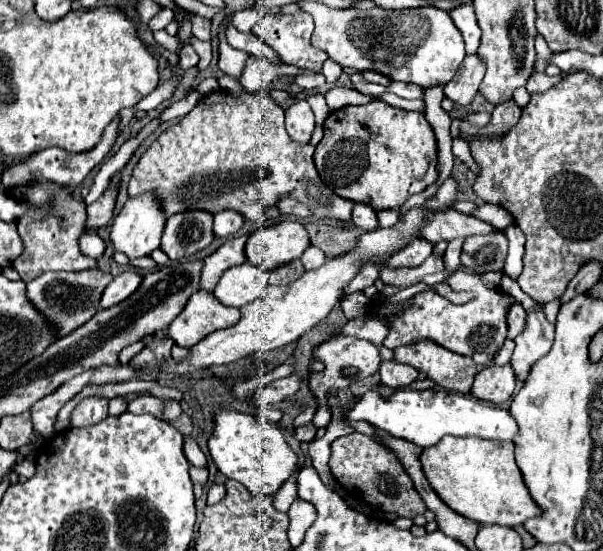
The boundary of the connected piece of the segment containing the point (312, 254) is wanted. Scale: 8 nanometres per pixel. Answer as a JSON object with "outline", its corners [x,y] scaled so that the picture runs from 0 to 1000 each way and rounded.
{"outline":[[[511,448],[511,456],[504,456],[504,463],[498,466],[498,474],[501,474],[501,481],[504,481],[504,492],[517,492],[517,488],[524,488],[524,485],[534,485],[537,474],[541,474],[541,466],[534,463],[531,452]]]}

